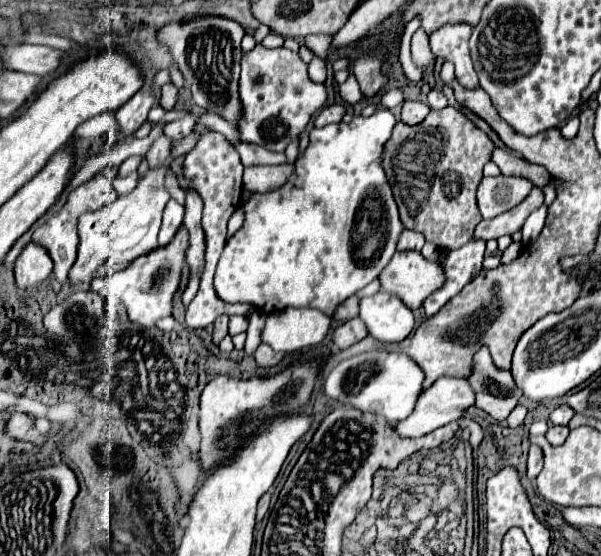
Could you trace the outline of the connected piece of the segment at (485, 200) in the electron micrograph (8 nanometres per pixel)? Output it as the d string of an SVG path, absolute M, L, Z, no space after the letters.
M485 177L477 191L479 211L483 219L493 219L519 205L529 191L531 183L521 177Z

